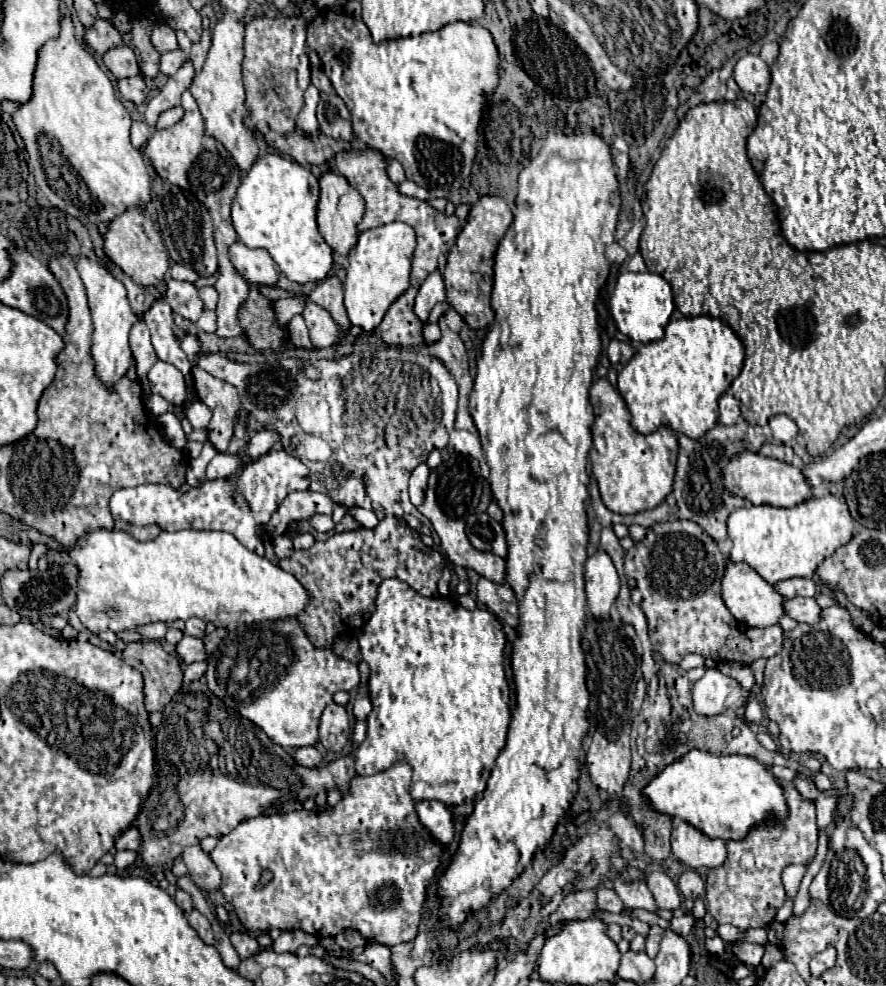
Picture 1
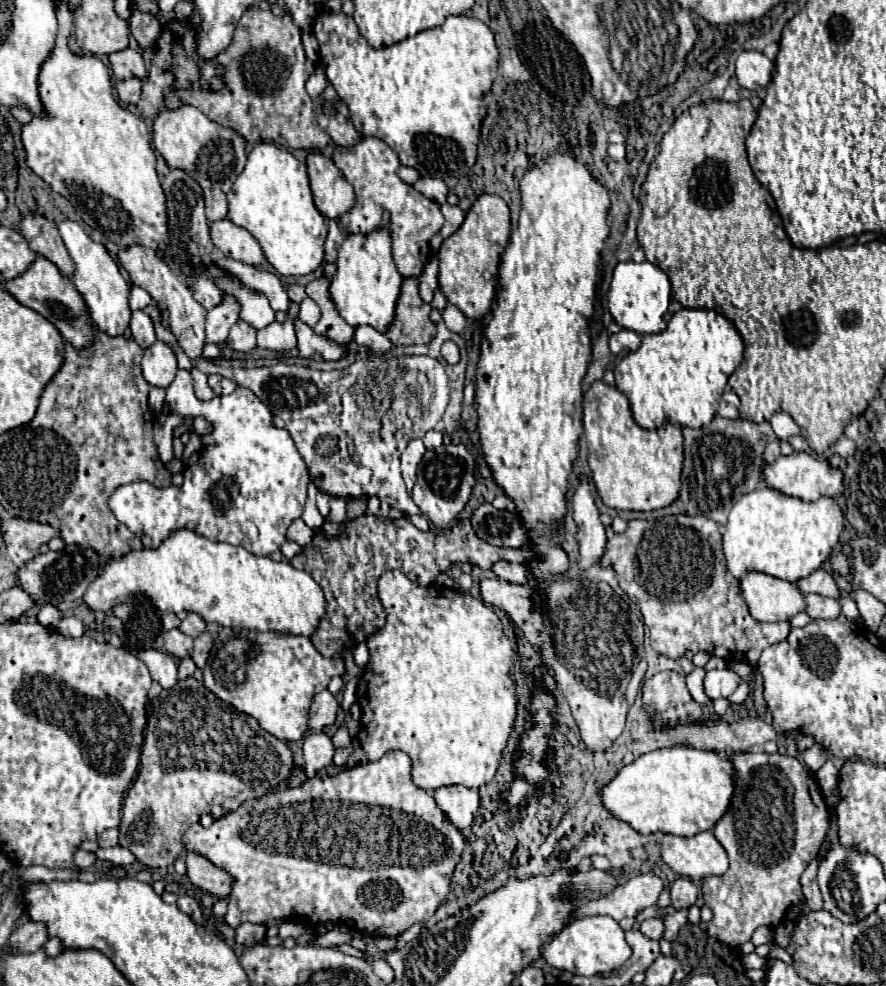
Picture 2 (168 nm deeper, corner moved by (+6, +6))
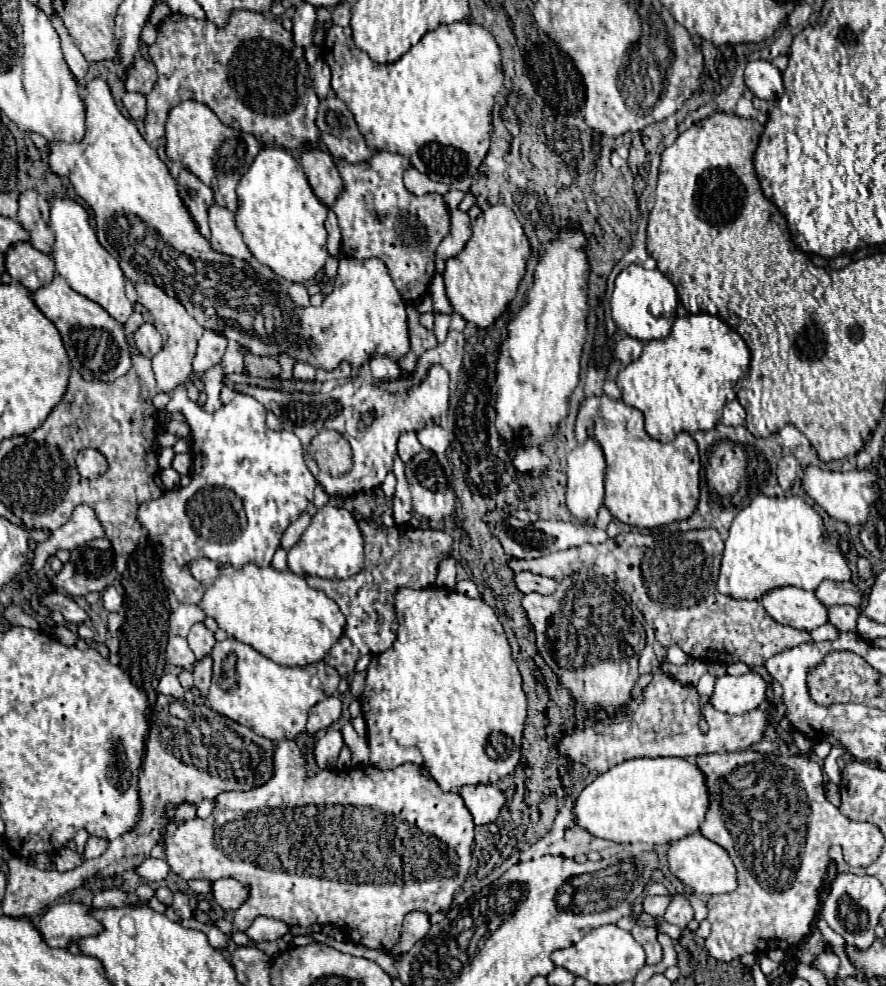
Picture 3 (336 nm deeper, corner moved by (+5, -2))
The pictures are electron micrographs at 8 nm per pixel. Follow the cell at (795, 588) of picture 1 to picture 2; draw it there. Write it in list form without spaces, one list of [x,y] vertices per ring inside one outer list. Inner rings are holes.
[[[815,570],[813,574],[809,574],[807,578],[801,578],[799,582],[795,582],[795,586],[801,590],[801,592],[817,592],[821,596],[831,596],[831,598],[837,598],[839,596],[839,588],[835,584],[835,578],[831,572],[827,570]]]

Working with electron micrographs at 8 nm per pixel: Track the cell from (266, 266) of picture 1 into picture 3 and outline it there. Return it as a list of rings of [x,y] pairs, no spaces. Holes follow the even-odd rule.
[[[214,204],[208,210],[208,216],[210,216],[210,232],[212,232],[210,244],[212,244],[212,248],[216,252],[228,254],[232,258],[250,262],[252,260],[252,252],[248,250],[240,230],[236,228],[234,214],[230,210]]]

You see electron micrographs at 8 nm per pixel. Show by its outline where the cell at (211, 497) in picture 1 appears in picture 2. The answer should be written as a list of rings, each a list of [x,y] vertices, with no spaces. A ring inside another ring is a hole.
[[[177,370],[175,380],[167,388],[167,402],[175,414],[205,418],[211,424],[211,432],[201,436],[199,460],[185,468],[185,482],[181,486],[157,488],[149,482],[133,482],[119,486],[109,500],[109,508],[133,534],[137,534],[145,548],[157,548],[169,534],[187,528],[199,536],[209,538],[211,542],[229,542],[233,546],[243,546],[251,554],[269,556],[279,550],[285,542],[287,526],[303,514],[303,504],[307,500],[309,472],[305,460],[295,448],[291,434],[285,428],[273,426],[273,414],[269,408],[249,390],[237,386],[233,394],[217,396],[209,402],[203,402],[195,396],[191,374],[187,370]]]

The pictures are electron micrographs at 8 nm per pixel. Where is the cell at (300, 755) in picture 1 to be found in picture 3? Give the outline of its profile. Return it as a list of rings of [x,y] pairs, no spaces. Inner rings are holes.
[[[328,730],[314,746],[314,758],[316,758],[318,768],[332,770],[336,766],[342,746],[344,746],[342,734],[338,730]]]

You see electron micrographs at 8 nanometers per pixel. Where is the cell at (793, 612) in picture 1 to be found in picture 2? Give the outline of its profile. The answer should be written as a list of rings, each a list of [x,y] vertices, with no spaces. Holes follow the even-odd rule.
[[[805,594],[807,614],[811,618],[837,618],[841,614],[841,604],[835,598],[825,598],[819,594]]]

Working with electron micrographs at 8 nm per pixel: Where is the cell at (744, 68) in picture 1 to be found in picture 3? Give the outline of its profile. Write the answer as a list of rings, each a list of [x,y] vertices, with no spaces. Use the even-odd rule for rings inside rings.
[[[766,60],[748,62],[744,70],[744,80],[750,92],[762,100],[776,100],[782,96],[782,74]]]

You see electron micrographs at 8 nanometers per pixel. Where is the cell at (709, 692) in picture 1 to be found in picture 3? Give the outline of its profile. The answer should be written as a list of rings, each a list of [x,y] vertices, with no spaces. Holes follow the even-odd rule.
[[[756,672],[744,674],[744,676],[720,676],[716,678],[714,694],[712,694],[712,706],[720,712],[728,714],[744,714],[754,708],[766,698],[768,684],[764,678]]]

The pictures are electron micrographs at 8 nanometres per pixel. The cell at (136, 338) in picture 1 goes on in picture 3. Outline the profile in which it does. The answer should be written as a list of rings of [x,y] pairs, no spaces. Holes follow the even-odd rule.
[[[150,322],[142,324],[142,326],[136,330],[134,342],[136,342],[140,354],[144,354],[146,358],[152,358],[152,356],[162,348],[162,336],[158,334],[158,330],[156,330]]]

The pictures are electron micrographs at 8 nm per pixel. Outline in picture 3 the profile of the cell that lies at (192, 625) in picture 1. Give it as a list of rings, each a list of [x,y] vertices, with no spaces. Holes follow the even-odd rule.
[[[194,624],[188,632],[188,646],[192,648],[192,652],[196,654],[196,658],[200,660],[202,656],[210,654],[214,648],[214,634],[204,626],[204,624]]]

